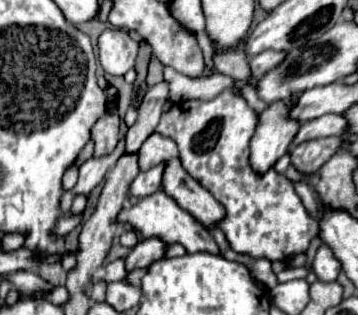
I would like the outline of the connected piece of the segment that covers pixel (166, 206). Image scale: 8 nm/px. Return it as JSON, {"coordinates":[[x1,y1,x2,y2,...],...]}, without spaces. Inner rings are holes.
{"coordinates":[[163,190,147,196,147,198,141,198,137,204,133,204,131,208,123,208,117,216,117,222,119,224,131,224,133,228,137,228,143,238,159,238,161,242,165,244,173,244,173,242,179,242,187,248,187,252,199,252,199,250,205,250,205,252,213,252,213,254,219,254,219,248,213,240,213,236,187,212,183,210,175,198,167,196]]}

